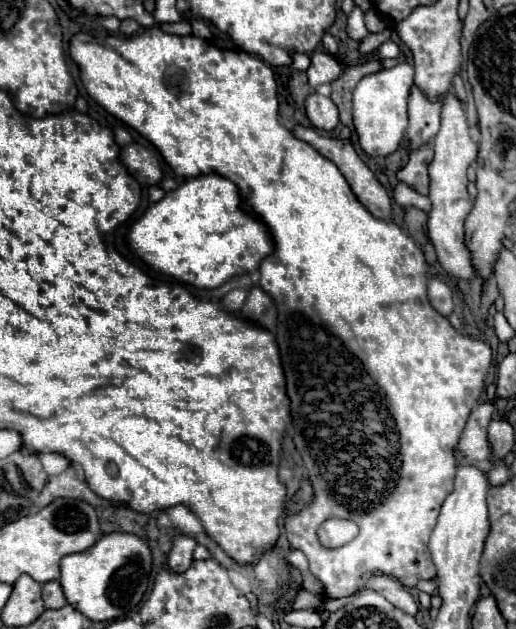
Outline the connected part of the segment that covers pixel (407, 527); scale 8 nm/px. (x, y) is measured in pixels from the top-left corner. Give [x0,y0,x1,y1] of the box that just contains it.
[70,26,492,598]

